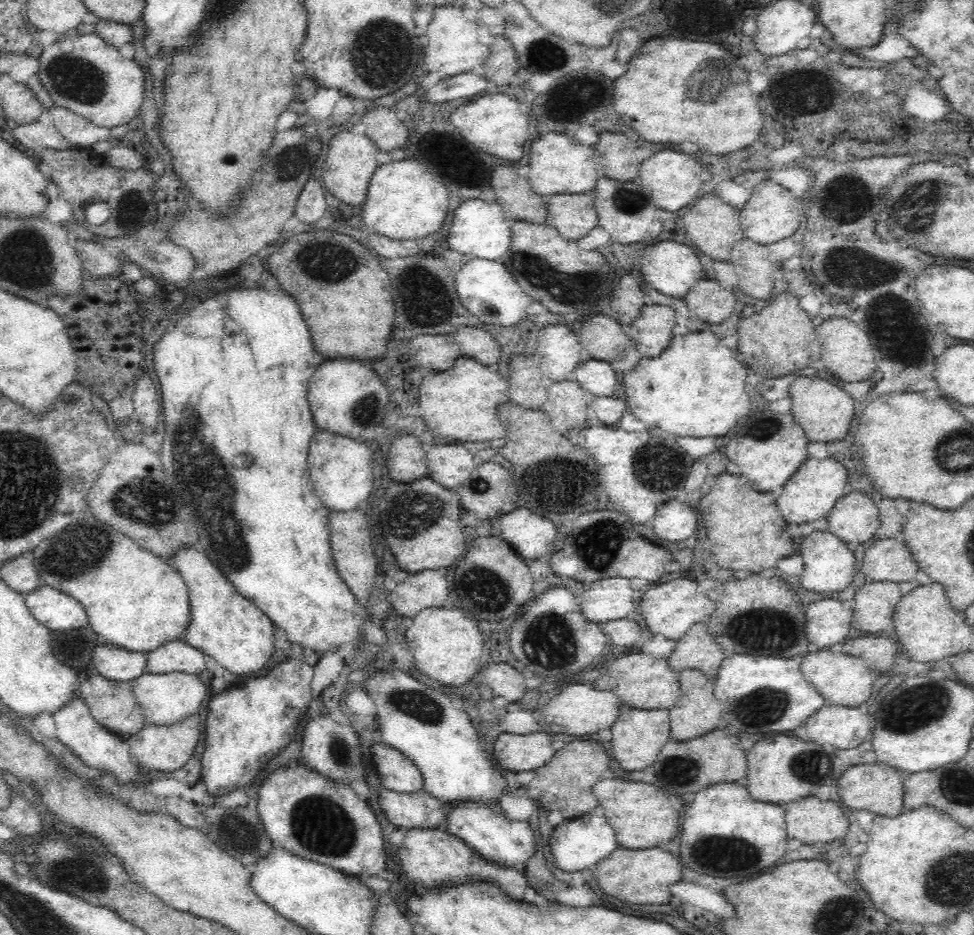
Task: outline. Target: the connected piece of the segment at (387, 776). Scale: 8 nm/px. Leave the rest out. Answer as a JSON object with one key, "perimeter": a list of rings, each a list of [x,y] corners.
{"perimeter":[[[372,742],[370,750],[383,788],[404,794],[425,790],[419,768],[398,749],[384,742]]]}

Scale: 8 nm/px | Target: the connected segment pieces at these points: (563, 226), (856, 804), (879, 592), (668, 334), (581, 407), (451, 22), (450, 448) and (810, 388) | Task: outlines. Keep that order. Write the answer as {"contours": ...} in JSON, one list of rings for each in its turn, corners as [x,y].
{"contours":[[[[594,191],[579,195],[544,195],[549,214],[548,224],[552,225],[566,240],[578,240],[590,230],[598,227]]],[[[884,763],[856,764],[847,768],[838,778],[839,800],[848,808],[869,810],[877,815],[893,817],[904,812],[903,808],[903,778],[906,775],[897,768]]],[[[866,583],[854,596],[852,628],[868,634],[891,630],[894,608],[903,595],[898,583]]],[[[652,304],[640,309],[627,329],[642,358],[660,356],[668,348],[676,322],[675,312],[669,306]]],[[[572,377],[548,383],[547,392],[540,409],[548,414],[556,431],[572,430],[586,422],[586,396],[589,395]]],[[[440,6],[434,12],[434,18],[427,27],[423,40],[426,46],[424,62],[427,70],[436,70],[440,78],[448,78],[456,74],[471,72],[475,66],[484,65],[488,58],[488,46],[479,42],[479,35],[476,32],[476,24],[464,22],[464,14],[460,8],[454,6]]],[[[457,442],[432,446],[425,456],[428,477],[448,489],[462,485],[477,468],[472,454]]],[[[810,372],[806,375],[797,375],[796,380],[790,384],[789,396],[792,396],[793,417],[804,429],[808,442],[834,442],[842,440],[848,434],[854,416],[854,400],[842,390],[842,387],[839,388]]]]}

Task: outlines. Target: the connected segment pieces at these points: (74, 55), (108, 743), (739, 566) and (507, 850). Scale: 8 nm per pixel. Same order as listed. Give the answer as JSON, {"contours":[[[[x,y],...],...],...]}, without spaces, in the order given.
{"contours":[[[[78,34],[70,38],[62,35],[52,46],[44,46],[39,56],[39,71],[37,76],[50,98],[56,106],[66,108],[99,127],[114,128],[121,124],[129,124],[140,111],[144,100],[144,72],[134,59],[126,60],[120,56],[120,52],[114,46],[106,42],[98,35]]],[[[76,693],[68,700],[66,706],[58,708],[52,716],[55,720],[55,728],[57,729],[57,739],[64,746],[71,748],[86,766],[90,765],[90,768],[95,768],[100,772],[112,775],[116,782],[120,784],[138,786],[138,784],[145,782],[142,779],[142,775],[138,773],[137,763],[130,754],[128,742],[124,738],[109,732],[105,726],[102,726],[91,715],[88,705],[81,698],[78,698]]],[[[722,474],[716,484],[701,498],[696,508],[708,508],[702,512],[712,554],[718,560],[718,566],[732,568],[738,575],[761,573],[765,568],[776,566],[784,556],[790,556],[798,550],[788,532],[782,514],[776,506],[777,499],[770,492],[754,490],[750,482],[738,474]]],[[[500,798],[488,802],[475,800],[446,802],[444,809],[446,809],[447,831],[463,840],[482,858],[500,866],[515,868],[522,872],[528,858],[532,858],[536,848],[540,846],[535,826],[519,820],[510,820],[501,807]]]]}

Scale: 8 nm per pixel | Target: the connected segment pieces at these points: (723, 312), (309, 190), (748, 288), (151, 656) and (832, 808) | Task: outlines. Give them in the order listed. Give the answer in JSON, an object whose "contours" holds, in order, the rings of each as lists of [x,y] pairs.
{"contours":[[[[700,279],[682,298],[695,320],[720,324],[736,308],[734,290],[726,290],[716,279]]],[[[317,174],[306,180],[306,184],[298,196],[294,214],[287,220],[283,230],[292,232],[294,226],[298,226],[298,222],[314,224],[316,220],[322,218],[324,212],[326,212],[325,192]]],[[[752,239],[736,241],[731,250],[730,262],[736,267],[739,284],[737,290],[746,293],[748,296],[756,299],[770,300],[773,297],[772,290],[774,289],[774,277],[772,272],[775,272],[778,260],[768,260],[768,247],[757,243]]],[[[182,638],[160,648],[146,652],[146,673],[166,674],[166,672],[185,672],[198,676],[206,670],[204,653],[189,644]]],[[[809,796],[783,807],[790,838],[804,844],[828,843],[844,838],[848,832],[848,817],[833,800],[821,801]]]]}

